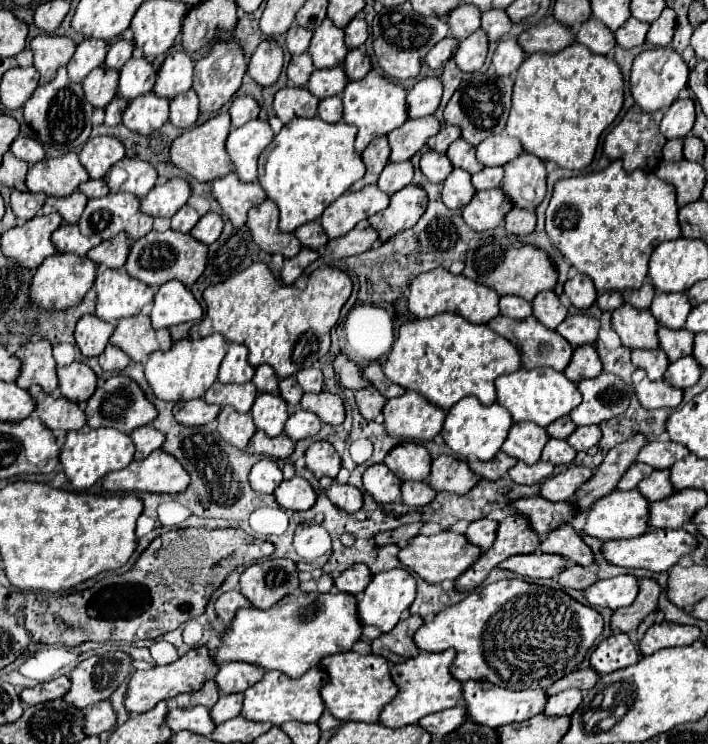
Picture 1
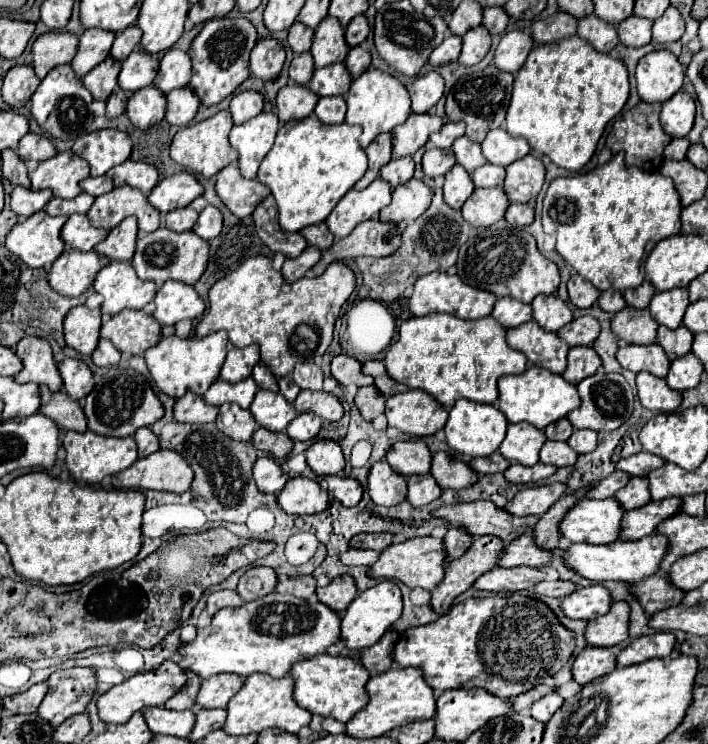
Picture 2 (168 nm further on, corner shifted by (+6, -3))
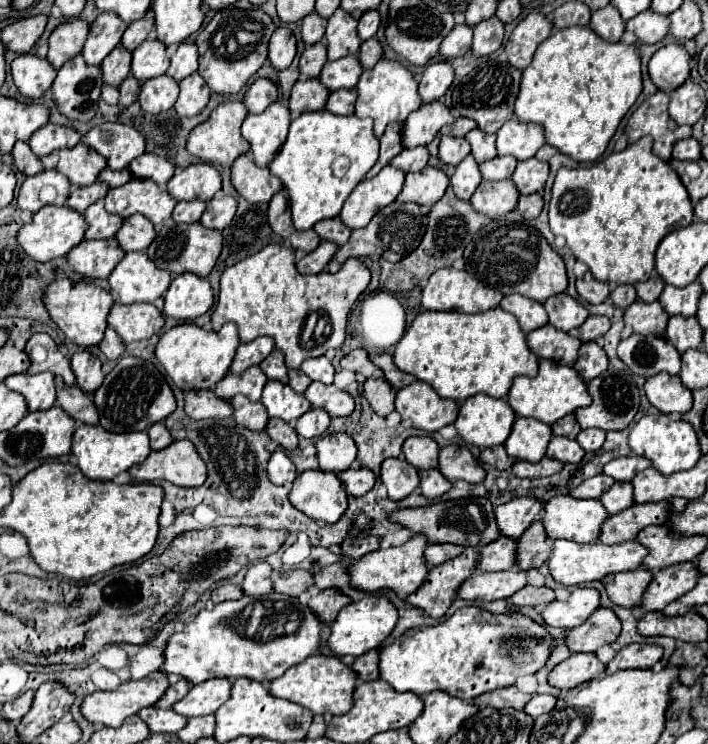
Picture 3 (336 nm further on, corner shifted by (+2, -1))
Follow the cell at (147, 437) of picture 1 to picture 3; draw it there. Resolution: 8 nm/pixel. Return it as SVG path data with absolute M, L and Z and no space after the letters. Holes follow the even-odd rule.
M158 422L158 424L152 424L148 428L148 436L150 436L150 448L152 450L162 450L166 446L172 444L172 438L164 426L164 422Z

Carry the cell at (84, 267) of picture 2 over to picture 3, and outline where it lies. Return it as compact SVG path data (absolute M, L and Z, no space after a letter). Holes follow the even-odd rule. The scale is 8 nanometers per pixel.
M116 238L82 240L66 254L70 268L84 278L108 278L122 256L124 252L118 248Z

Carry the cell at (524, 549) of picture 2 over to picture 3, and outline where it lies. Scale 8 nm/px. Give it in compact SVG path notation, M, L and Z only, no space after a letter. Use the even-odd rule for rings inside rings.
M498 538L496 542L490 542L480 550L480 562L478 568L484 572L498 572L498 570L510 570L518 566L518 540L514 538Z

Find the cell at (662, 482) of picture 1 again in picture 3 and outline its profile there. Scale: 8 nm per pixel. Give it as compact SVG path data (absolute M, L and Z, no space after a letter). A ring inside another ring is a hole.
M616 482L606 494L602 494L602 504L608 514L618 514L630 506L634 506L634 486L630 482Z

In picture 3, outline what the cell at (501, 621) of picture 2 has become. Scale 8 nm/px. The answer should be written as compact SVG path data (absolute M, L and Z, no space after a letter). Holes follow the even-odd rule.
M466 606L454 612L444 622L434 626L418 626L396 638L388 648L380 648L380 678L384 678L398 692L416 692L418 696L426 696L434 690L444 690L462 700L474 700L484 692L492 692L498 688L512 686L516 678L536 674L544 668L552 650L556 648L556 640L546 632L546 628L532 618L510 612L510 614L492 614L478 606Z

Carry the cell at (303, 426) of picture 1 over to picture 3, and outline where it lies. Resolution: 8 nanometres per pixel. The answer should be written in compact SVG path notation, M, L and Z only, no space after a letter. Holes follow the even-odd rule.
M310 408L302 418L298 418L296 422L296 432L302 436L302 438L318 438L326 432L326 428L330 426L330 414L322 408Z

